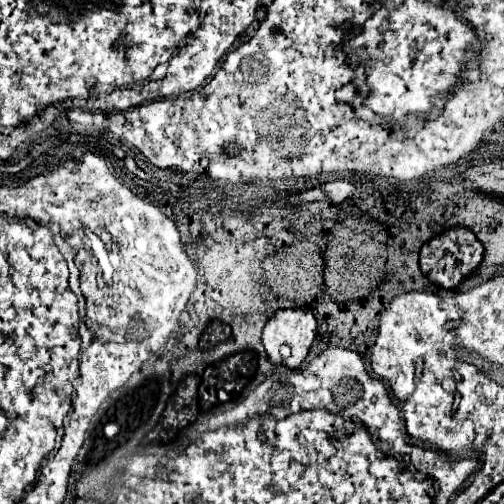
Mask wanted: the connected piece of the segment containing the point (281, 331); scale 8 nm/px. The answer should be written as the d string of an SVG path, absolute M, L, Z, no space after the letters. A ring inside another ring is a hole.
M284 308L272 314L264 326L262 342L272 364L284 364L288 368L298 368L316 338L316 318L310 310L304 308ZM288 344L292 356L282 360L280 346Z

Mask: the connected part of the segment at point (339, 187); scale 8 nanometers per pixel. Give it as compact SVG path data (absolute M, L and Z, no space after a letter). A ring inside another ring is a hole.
M332 180L322 184L322 192L332 200L332 204L340 204L354 194L354 186L344 180Z

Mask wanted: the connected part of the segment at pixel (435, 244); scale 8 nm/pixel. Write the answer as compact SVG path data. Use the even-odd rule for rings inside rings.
M456 226L450 228L438 236L434 236L432 240L428 240L422 250L420 250L420 268L424 272L424 276L428 276L436 286L444 288L444 290L452 290L454 286L458 286L462 282L462 278L466 278L482 260L484 248L480 244L480 240L474 236L472 230L464 228L464 226Z

